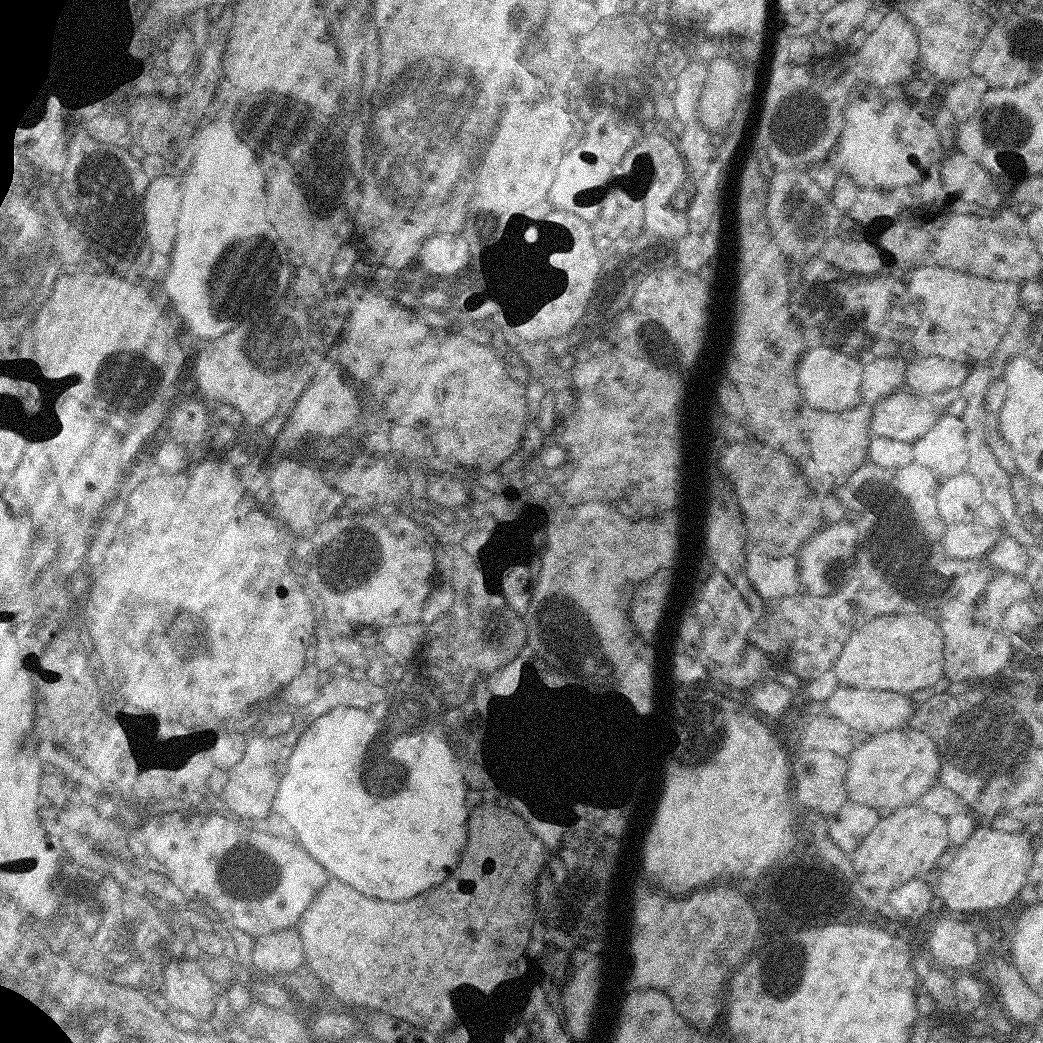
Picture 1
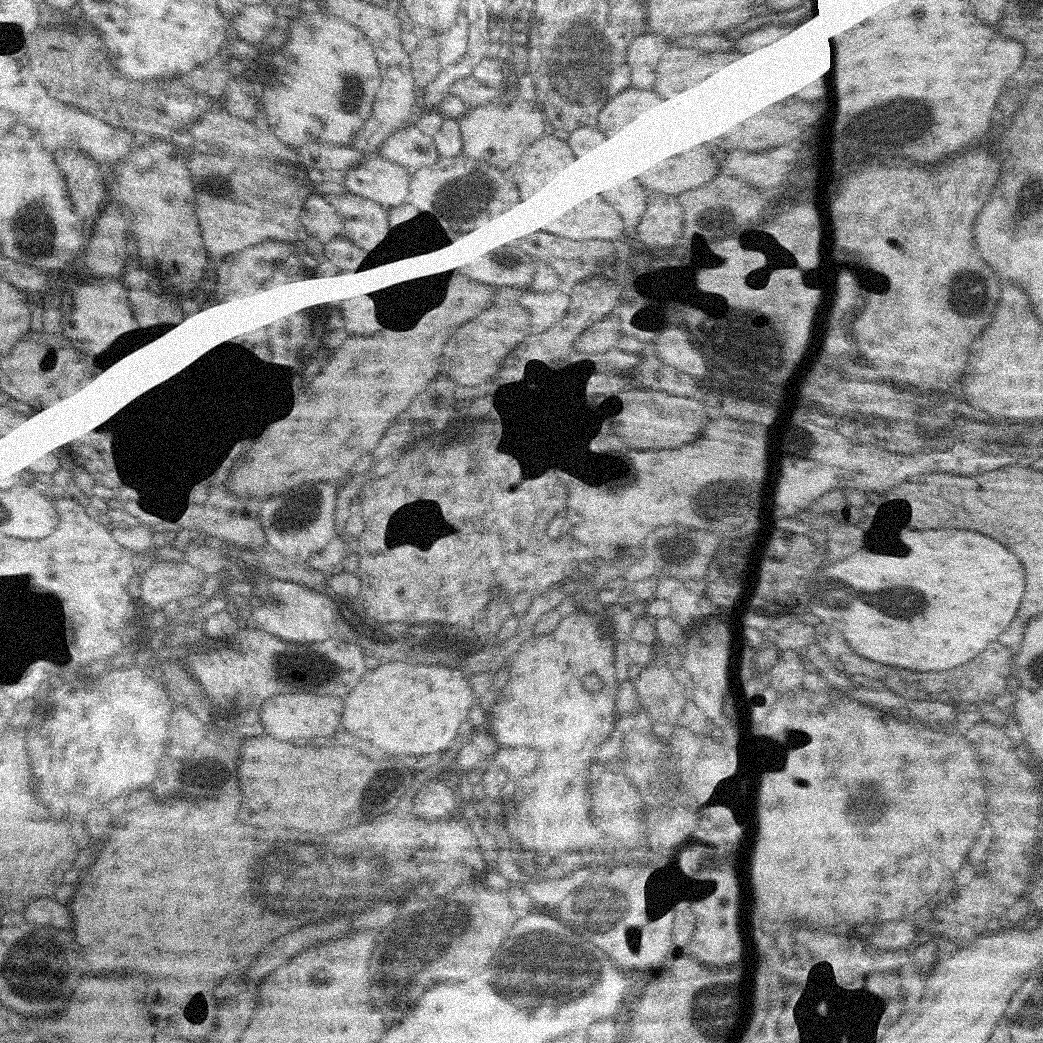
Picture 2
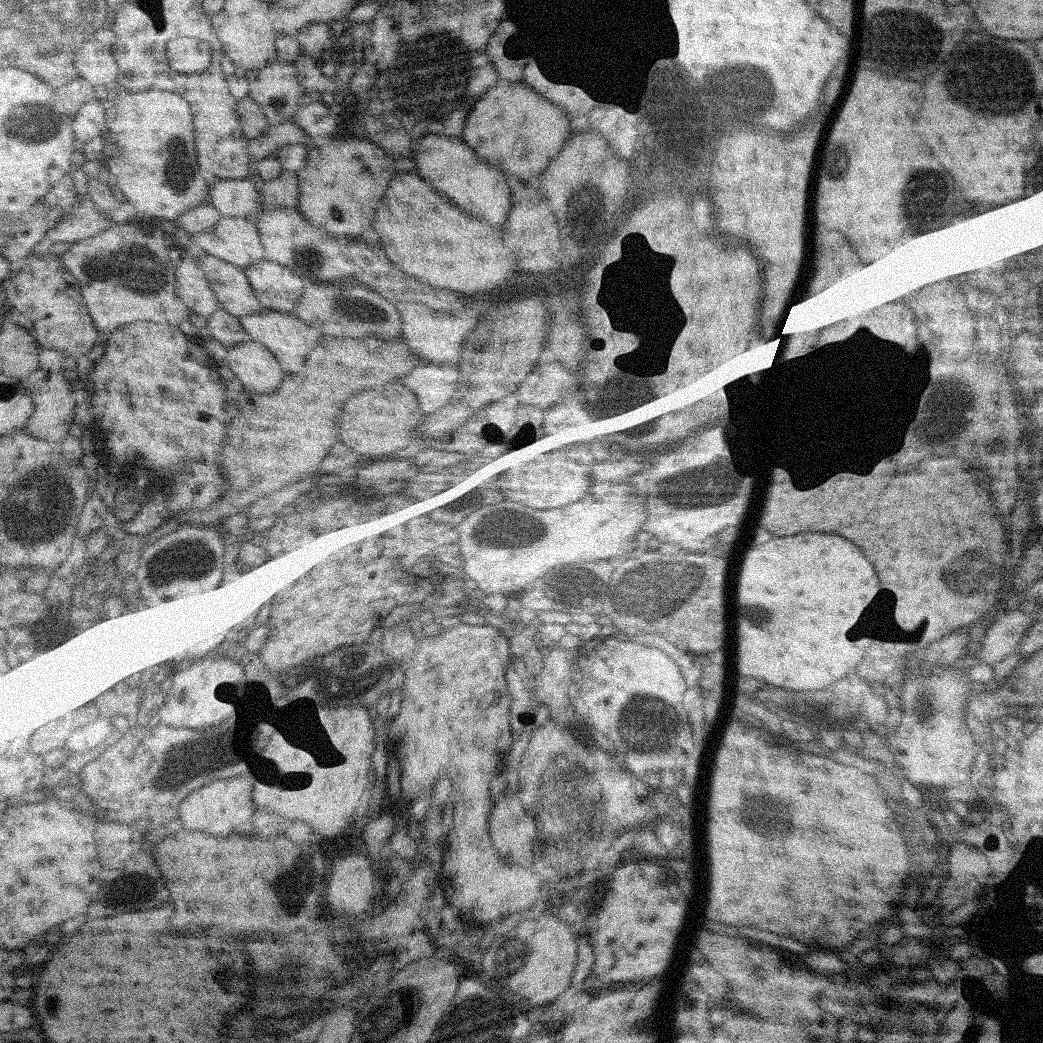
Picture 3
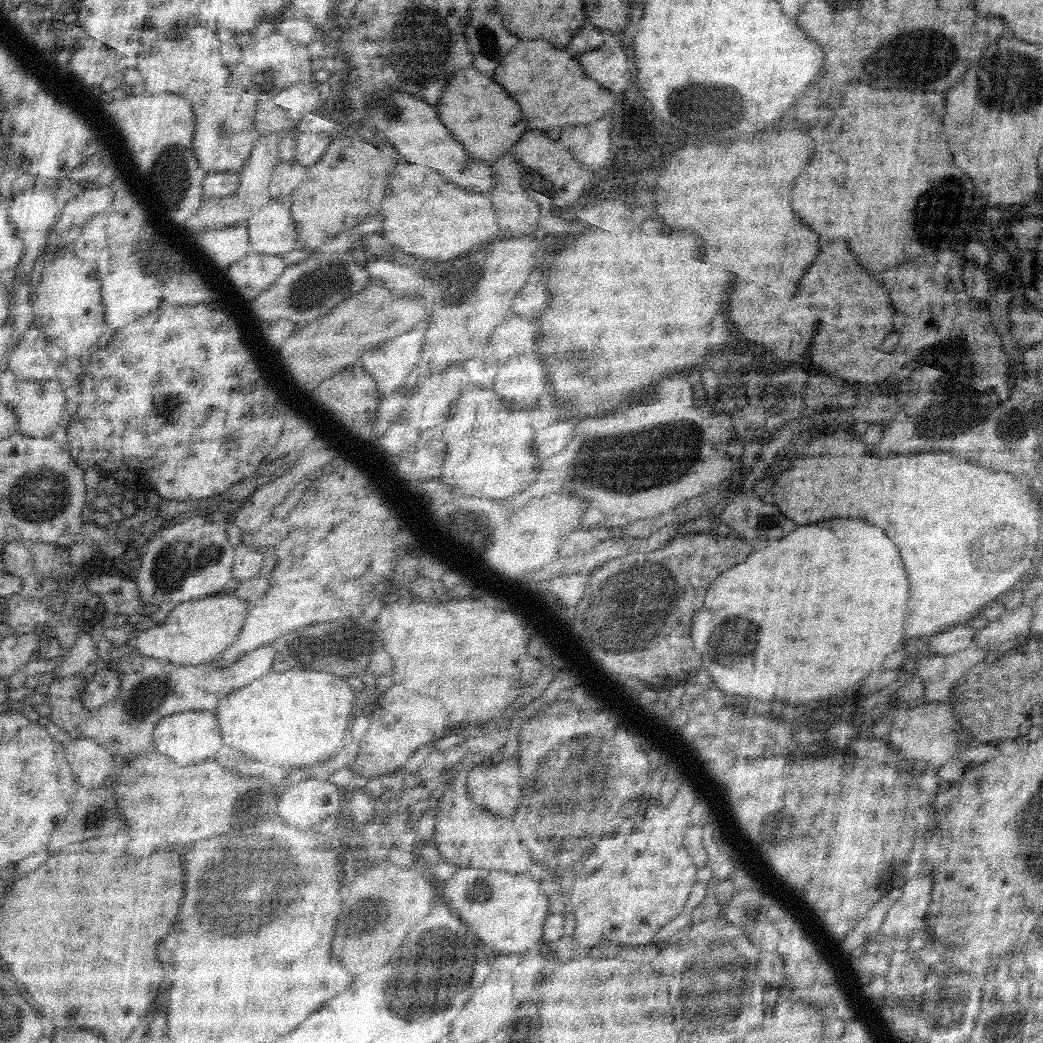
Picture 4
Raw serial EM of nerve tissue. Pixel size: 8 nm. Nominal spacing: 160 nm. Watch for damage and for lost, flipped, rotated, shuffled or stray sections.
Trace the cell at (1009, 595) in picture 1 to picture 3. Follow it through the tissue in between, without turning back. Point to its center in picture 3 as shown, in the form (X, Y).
(288, 132)

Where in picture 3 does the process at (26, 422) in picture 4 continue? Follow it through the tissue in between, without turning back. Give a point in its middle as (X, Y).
(51, 390)

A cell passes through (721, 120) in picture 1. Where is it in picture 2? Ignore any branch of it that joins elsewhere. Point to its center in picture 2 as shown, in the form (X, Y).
(169, 580)

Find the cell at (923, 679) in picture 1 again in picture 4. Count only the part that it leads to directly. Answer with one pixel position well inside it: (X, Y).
(428, 217)

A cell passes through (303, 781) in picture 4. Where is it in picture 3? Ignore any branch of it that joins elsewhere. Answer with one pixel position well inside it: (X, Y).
(353, 885)

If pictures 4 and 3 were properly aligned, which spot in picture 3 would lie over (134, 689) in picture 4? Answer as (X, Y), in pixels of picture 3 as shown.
(155, 771)

